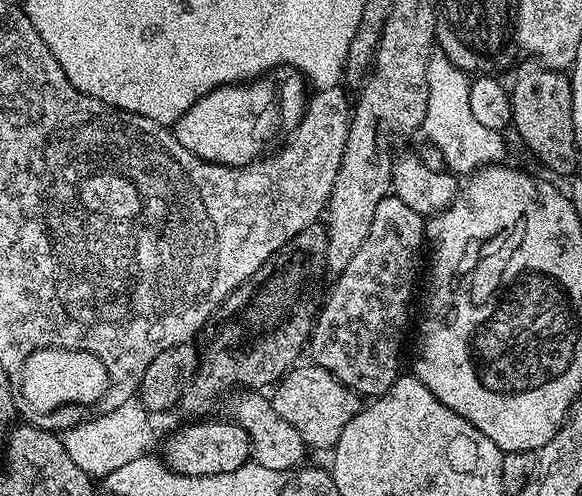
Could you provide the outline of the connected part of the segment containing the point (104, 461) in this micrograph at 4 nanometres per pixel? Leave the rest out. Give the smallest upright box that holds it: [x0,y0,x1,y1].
[61,398,153,478]

